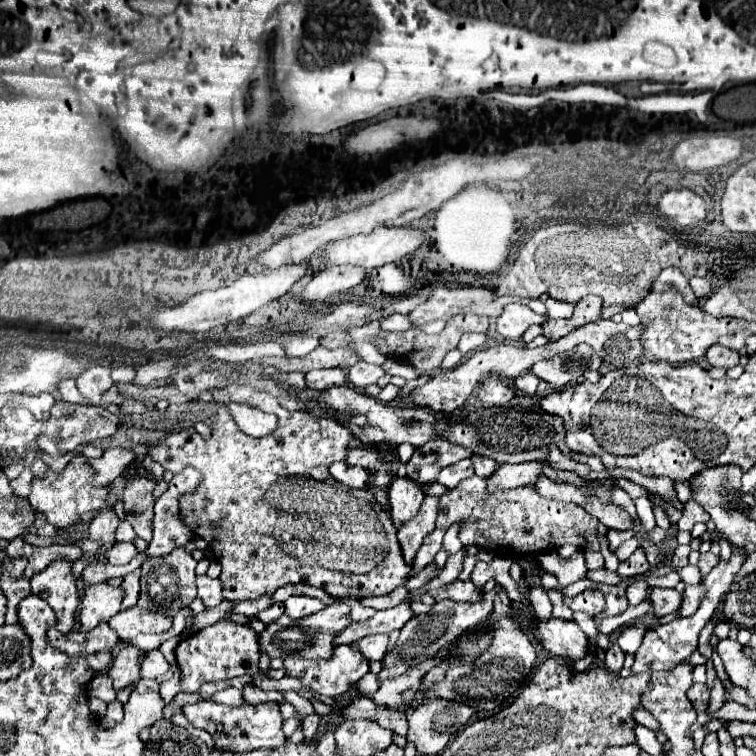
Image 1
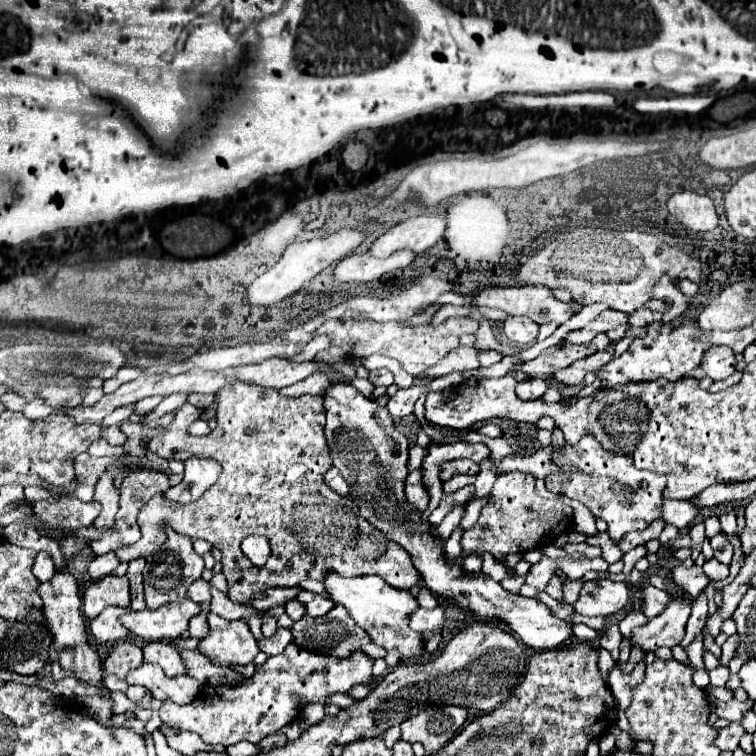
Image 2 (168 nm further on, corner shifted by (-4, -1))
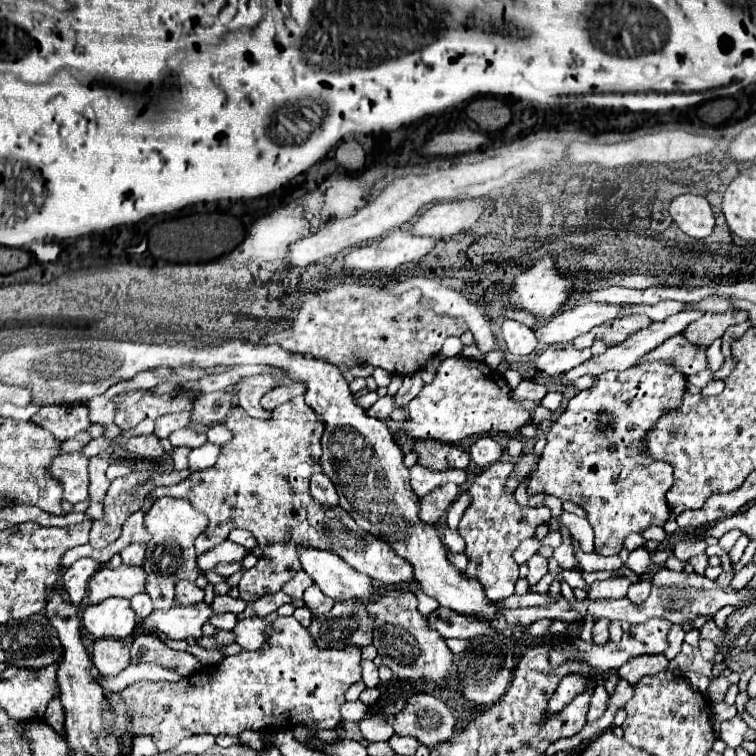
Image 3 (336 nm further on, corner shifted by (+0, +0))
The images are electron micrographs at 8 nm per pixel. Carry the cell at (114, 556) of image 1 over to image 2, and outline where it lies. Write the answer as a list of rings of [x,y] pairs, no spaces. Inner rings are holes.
[[[105,553],[101,557],[95,557],[91,563],[89,563],[89,575],[93,581],[105,577],[105,575],[111,575],[119,565],[119,559],[115,557],[115,553]]]

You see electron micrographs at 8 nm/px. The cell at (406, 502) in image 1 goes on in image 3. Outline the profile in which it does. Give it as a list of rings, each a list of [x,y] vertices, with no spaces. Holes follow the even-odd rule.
[[[419,464],[411,468],[411,488],[419,498],[423,498],[425,494],[429,494],[435,488],[449,482],[461,486],[465,482],[465,478],[467,478],[465,470],[447,469],[440,472],[431,472],[431,470],[427,470],[427,468],[419,466]]]

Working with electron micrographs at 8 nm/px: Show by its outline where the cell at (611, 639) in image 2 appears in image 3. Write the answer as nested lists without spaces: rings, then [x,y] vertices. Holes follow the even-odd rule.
[[[597,620],[593,626],[593,642],[607,644],[609,642],[609,620]]]

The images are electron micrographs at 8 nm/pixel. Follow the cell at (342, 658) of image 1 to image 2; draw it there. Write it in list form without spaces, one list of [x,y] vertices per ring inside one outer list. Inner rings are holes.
[[[289,643],[283,653],[269,657],[263,665],[255,667],[253,677],[243,679],[239,685],[203,685],[199,695],[189,705],[177,705],[165,701],[159,709],[163,725],[179,731],[195,731],[209,745],[235,745],[239,741],[259,743],[265,735],[279,731],[283,725],[293,723],[299,717],[301,707],[295,697],[303,697],[311,703],[325,705],[327,695],[347,693],[353,685],[371,681],[373,659],[363,651],[355,651],[351,657],[321,657]]]

